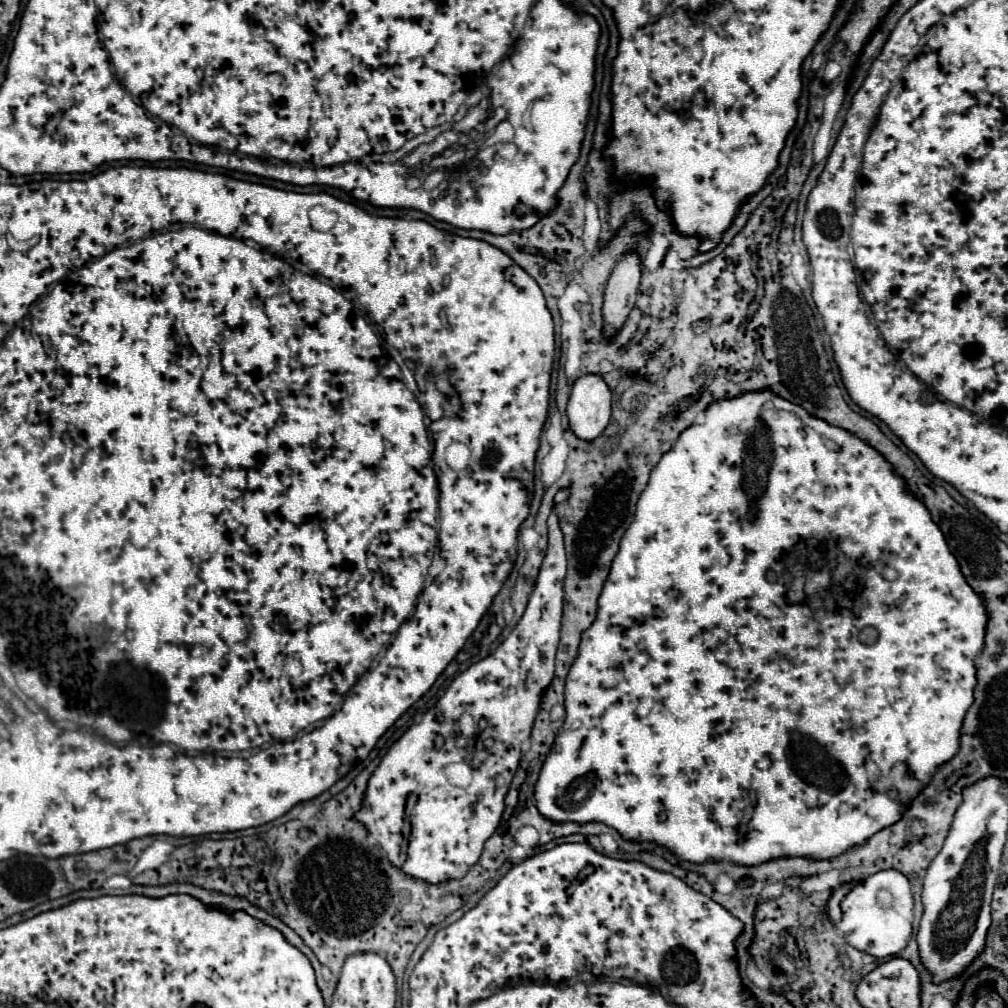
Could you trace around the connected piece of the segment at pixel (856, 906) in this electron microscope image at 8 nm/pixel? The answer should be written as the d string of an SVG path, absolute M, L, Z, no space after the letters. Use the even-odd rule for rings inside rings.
M879 871L863 881L853 881L839 885L829 899L829 919L835 929L859 951L865 951L873 957L889 957L904 949L911 939L913 928L913 895L909 879L895 871ZM879 893L889 893L891 901L883 901Z

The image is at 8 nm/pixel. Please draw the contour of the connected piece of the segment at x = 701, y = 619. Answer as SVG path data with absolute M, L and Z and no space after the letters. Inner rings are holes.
M771 389L713 401L709 403L709 409L705 409L705 423L685 429L675 447L653 467L649 483L637 501L635 519L621 537L617 557L613 559L609 577L597 599L597 617L593 625L585 629L577 659L565 679L567 715L563 733L555 735L535 785L537 809L541 815L559 823L601 821L619 831L625 841L653 841L667 847L677 859L691 863L727 859L735 865L749 867L777 857L839 857L851 847L865 845L881 829L895 825L901 819L901 809L907 809L917 795L901 793L897 789L877 789L877 781L873 781L873 777L865 773L865 765L861 765L865 757L853 757L853 753L887 753L887 769L901 761L909 767L907 775L917 781L921 781L919 777L923 773L931 773L933 777L937 765L945 765L945 761L951 761L957 755L961 725L967 709L973 705L973 689L977 685L975 661L985 643L985 617L989 617L985 599L981 599L965 581L945 535L933 517L929 517L925 503L917 501L917 497L905 489L905 481L893 473L893 465L889 465L877 449L865 445L859 437L853 437L853 433L845 433L845 429L837 429L819 417L809 417L801 405L777 397ZM805 535L815 535L821 541L829 537L843 539L837 541L837 547L843 549L855 567L875 563L863 575L863 597L855 601L853 609L857 615L851 615L845 609L839 613L817 609L813 615L805 605L787 605L785 573L779 557L785 547L797 547L799 539ZM881 557L893 559L881 562ZM845 649L849 649L849 665L845 665ZM889 753L893 753L893 757L901 753L901 757L889 761ZM817 777L829 777L829 789L821 789Z

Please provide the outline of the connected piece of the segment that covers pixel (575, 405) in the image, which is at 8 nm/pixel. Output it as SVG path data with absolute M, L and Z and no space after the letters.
M599 375L579 377L569 395L567 417L571 431L583 439L597 439L611 419L611 389Z

